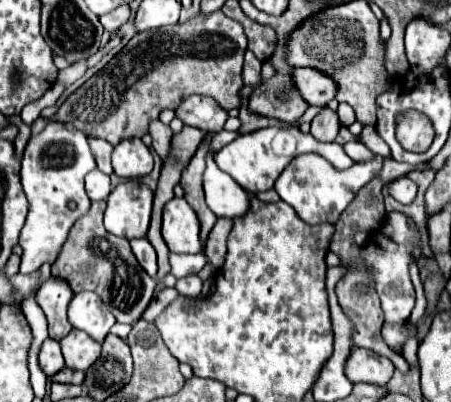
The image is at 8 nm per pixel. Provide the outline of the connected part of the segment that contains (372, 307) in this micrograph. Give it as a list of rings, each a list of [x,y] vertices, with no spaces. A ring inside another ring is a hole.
[[[350,268],[350,270],[340,278],[340,282],[336,284],[338,302],[340,302],[342,310],[346,312],[346,316],[348,316],[348,318],[352,320],[352,324],[354,324],[354,334],[352,334],[354,346],[370,348],[372,352],[378,352],[380,356],[386,356],[386,358],[396,366],[396,370],[400,370],[402,374],[408,374],[410,366],[408,366],[408,362],[404,360],[404,356],[402,356],[402,354],[398,354],[398,352],[394,352],[392,348],[388,348],[388,346],[384,344],[382,336],[380,336],[380,326],[382,326],[382,306],[380,306],[380,298],[378,298],[378,294],[376,294],[374,284],[370,286],[370,292],[368,292],[366,296],[360,296],[360,294],[356,294],[356,292],[354,292],[354,286],[356,286],[358,282],[364,282],[364,280],[366,280],[366,274],[368,274],[368,270],[366,270],[366,268],[362,268],[362,270]]]

